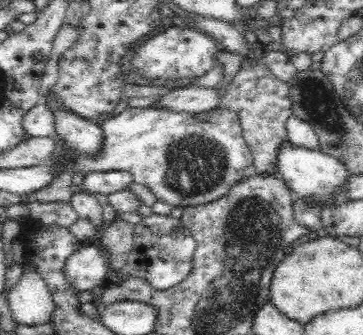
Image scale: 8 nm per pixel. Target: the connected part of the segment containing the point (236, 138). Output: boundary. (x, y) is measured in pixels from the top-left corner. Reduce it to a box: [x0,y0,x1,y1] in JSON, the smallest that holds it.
[69,107,254,209]

